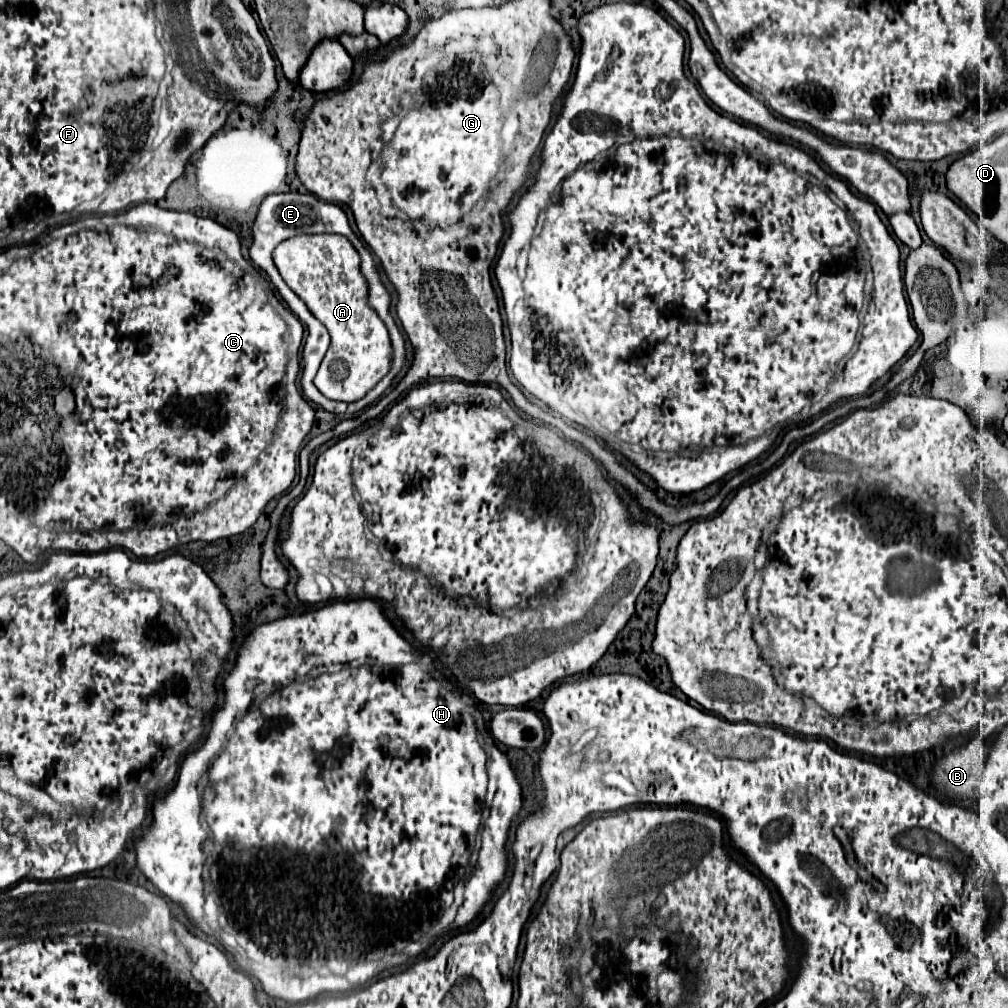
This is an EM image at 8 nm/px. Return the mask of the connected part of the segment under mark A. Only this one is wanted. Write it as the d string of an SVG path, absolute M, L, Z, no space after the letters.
M297 235L283 241L275 249L273 261L281 277L287 281L287 285L305 301L309 311L327 327L331 335L331 347L319 367L319 373L315 377L315 387L319 387L319 391L333 401L345 401L345 403L359 401L391 369L389 331L383 325L381 317L375 313L375 309L369 309L369 303L367 303L369 287L367 287L367 279L363 279L363 273L359 269L359 263L361 263L359 253L351 245L351 241L343 235Z

